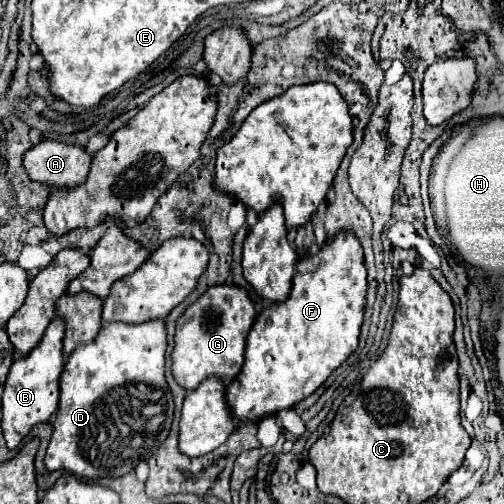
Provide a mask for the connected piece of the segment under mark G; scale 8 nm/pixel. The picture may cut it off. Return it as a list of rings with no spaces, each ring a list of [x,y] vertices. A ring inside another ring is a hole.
[[[224,283],[204,291],[192,305],[186,307],[186,311],[180,315],[176,323],[172,349],[174,381],[186,391],[192,391],[206,377],[218,377],[224,383],[236,379],[244,363],[246,335],[252,329],[254,319],[256,309],[246,289]]]

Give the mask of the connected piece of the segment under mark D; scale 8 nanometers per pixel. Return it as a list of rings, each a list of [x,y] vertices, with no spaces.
[[[164,321],[126,325],[102,325],[96,339],[88,345],[76,347],[60,375],[60,403],[54,419],[54,433],[46,451],[44,465],[48,471],[70,471],[84,479],[122,477],[130,473],[140,461],[150,459],[164,443],[174,417],[172,393],[164,379],[166,355],[166,325]]]

